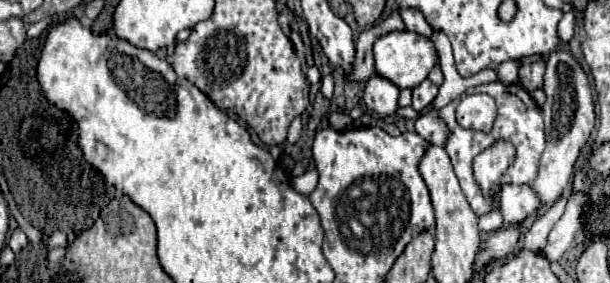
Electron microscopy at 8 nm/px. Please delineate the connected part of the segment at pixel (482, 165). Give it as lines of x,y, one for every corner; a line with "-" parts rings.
506,139
494,141
494,145
486,147
478,157
474,157
474,179
478,181
482,195
486,199
500,201
500,177
514,163
514,145

